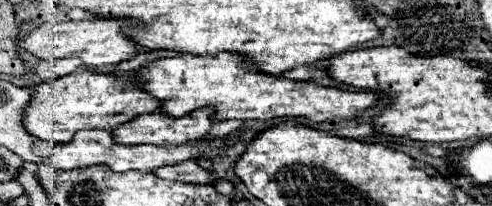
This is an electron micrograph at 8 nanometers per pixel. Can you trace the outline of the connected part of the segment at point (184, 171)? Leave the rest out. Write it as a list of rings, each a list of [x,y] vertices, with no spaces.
[[[184,161],[176,163],[172,167],[160,167],[160,171],[154,171],[154,175],[170,181],[184,181],[184,183],[214,183],[214,173],[198,165],[196,161]]]

